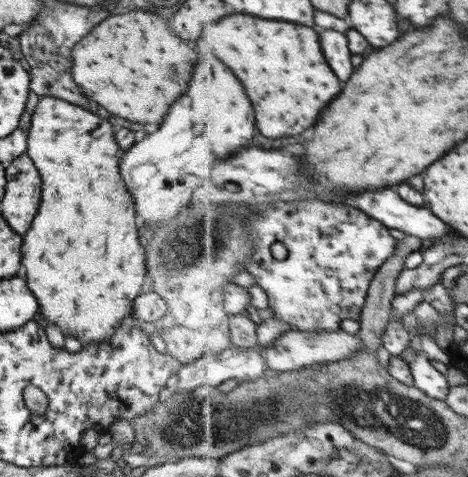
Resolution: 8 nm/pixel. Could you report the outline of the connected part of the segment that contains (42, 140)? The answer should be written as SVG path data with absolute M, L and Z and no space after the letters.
M43 96L38 99L34 111L31 113L24 154L32 160L32 164L38 171L42 183L37 213L33 221L31 221L27 232L22 235L21 247L19 247L19 250L21 250L21 264L23 264L23 270L25 270L24 282L26 288L37 300L38 314L44 317L46 323L49 322L49 324L57 326L63 336L69 334L69 336L77 338L81 345L99 344L99 342L103 342L103 340L113 336L115 326L119 326L119 322L125 316L133 315L133 299L143 293L141 292L141 286L147 283L145 255L143 255L143 249L137 239L138 221L134 212L134 201L118 174L117 162L119 162L119 158L117 158L117 146L115 146L115 140L113 140L111 126L105 120L101 120L99 116L95 116L95 114L91 114L87 110L81 110L81 108L73 106L73 104L67 104L67 102L57 100L51 96Z

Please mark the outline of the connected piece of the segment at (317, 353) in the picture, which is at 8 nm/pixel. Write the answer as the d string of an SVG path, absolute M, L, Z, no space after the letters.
M289 329L287 333L281 335L275 340L273 345L269 345L269 349L263 349L263 356L269 364L269 371L279 371L286 373L287 371L297 370L306 366L319 363L347 360L351 355L359 353L363 349L363 342L357 334L348 334L343 330L321 331L321 332L301 332Z

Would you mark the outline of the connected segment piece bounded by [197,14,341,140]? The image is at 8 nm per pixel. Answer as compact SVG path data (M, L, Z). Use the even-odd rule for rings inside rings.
M235 14L223 18L213 30L205 26L197 46L205 52L213 50L243 80L247 94L255 100L259 132L273 140L297 136L315 126L321 112L341 94L341 82L327 64L313 28Z

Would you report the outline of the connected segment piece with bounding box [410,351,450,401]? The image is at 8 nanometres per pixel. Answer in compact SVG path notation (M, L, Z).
M424 351L415 357L415 361L411 362L415 384L413 386L426 392L430 397L446 400L450 393L449 384L447 384L447 376L441 374L433 364L429 361L430 353Z

